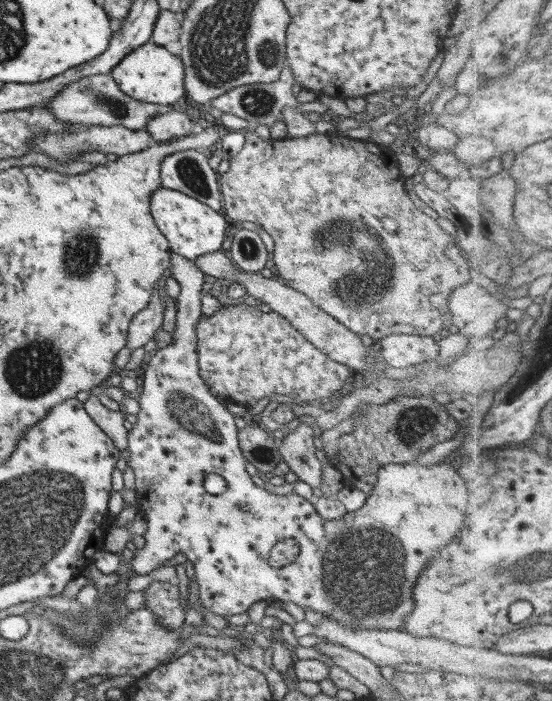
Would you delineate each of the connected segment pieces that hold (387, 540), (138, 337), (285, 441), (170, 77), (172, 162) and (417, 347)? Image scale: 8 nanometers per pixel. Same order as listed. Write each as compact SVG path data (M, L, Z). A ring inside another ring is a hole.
M170 252L168 267L171 271L171 278L174 278L180 286L176 299L178 307L175 315L175 335L172 336L172 343L153 352L152 357L149 357L146 369L143 372L141 393L134 395L139 405L139 411L137 415L135 415L137 421L131 424L132 427L129 431L126 431L127 450L129 452L127 466L134 472L134 490L138 494L136 497L136 506L140 512L139 518L147 525L147 530L145 530L145 534L143 535L145 544L141 550L135 550L131 561L127 565L127 573L134 576L145 576L157 568L159 564L163 564L176 554L181 553L187 561L193 565L193 579L197 584L197 593L199 594L201 605L213 614L220 615L221 617L243 614L249 609L251 604L261 600L264 602L281 601L281 603L291 602L302 609L308 608L311 611L325 615L328 619L341 622L345 624L345 626L353 627L354 629L402 630L402 618L413 610L414 603L413 598L411 598L411 596L413 596L413 594L411 594L411 588L413 588L413 582L415 582L419 570L421 570L423 564L433 556L433 552L435 552L437 548L441 548L443 544L447 544L447 540L457 534L457 530L459 530L461 524L463 524L463 518L465 518L465 512L463 512L463 510L465 510L465 504L467 504L467 500L465 500L465 498L467 498L467 490L465 490L463 478L455 472L455 468L453 468L451 464L443 464L441 461L429 466L419 465L417 462L381 465L376 472L376 482L367 494L363 504L356 511L346 512L341 519L331 521L320 519L320 516L316 514L312 498L306 500L295 494L274 495L263 489L263 487L256 486L244 469L246 460L243 458L238 447L237 427L233 424L233 416L227 411L225 406L219 403L213 394L208 391L207 386L198 375L195 325L197 325L197 321L199 321L201 315L199 292L206 286L207 278L193 261L187 260L174 252ZM209 473L218 474L223 477L223 480L226 482L226 489L223 494L211 496L211 494L205 492L202 482L206 474ZM286 539L295 540L299 548L295 561L283 568L270 568L270 565L267 564L267 555L269 555L271 547L279 540Z
M164 286L158 293L153 291L147 306L129 321L125 347L133 350L152 341L153 334L161 327L165 296Z
M301 418L299 425L285 434L277 447L281 460L297 476L297 481L318 488L322 480L322 464L315 457L312 429L315 425L308 418Z
M150 41L129 52L110 71L118 90L137 102L159 105L164 109L175 107L177 100L185 100L183 66L179 56L170 54L167 47Z
M185 149L159 163L160 188L181 192L221 213L217 173L207 165L208 151Z
M398 334L385 336L377 340L380 354L390 367L403 369L431 361L440 356L442 344L436 343L430 336Z

